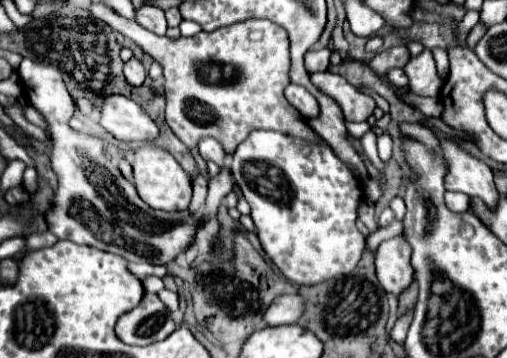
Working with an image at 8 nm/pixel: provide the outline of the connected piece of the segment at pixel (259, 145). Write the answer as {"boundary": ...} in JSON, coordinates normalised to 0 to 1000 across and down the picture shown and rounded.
{"boundary":[[[503,363],[460,425],[456,486],[495,575],[519,698],[562,777],[613,799],[704,743],[720,698],[720,659],[700,631],[716,514],[645,402]]]}

